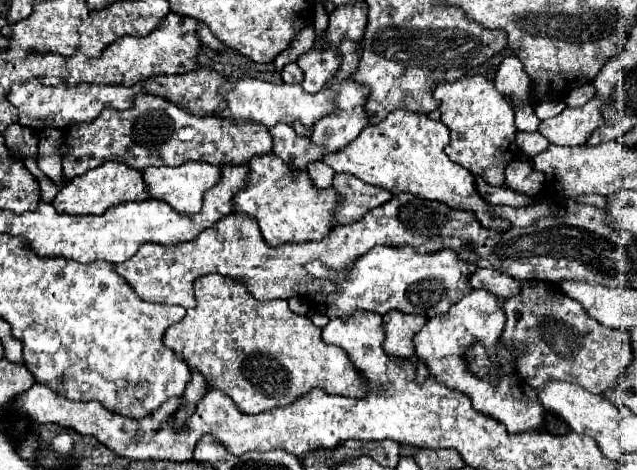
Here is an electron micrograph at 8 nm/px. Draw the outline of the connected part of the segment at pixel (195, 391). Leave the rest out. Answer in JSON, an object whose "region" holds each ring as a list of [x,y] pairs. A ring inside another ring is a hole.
{"region":[[[190,369],[190,383],[186,385],[186,391],[184,391],[184,399],[186,399],[186,409],[182,409],[178,413],[178,419],[176,423],[178,425],[184,425],[186,423],[186,417],[194,411],[194,405],[202,399],[202,395],[206,395],[206,379],[196,371],[196,369]]]}

